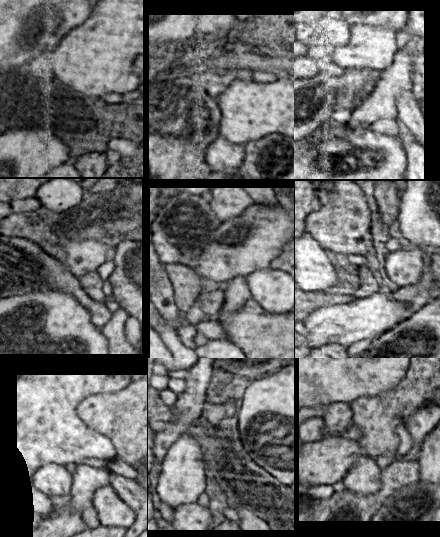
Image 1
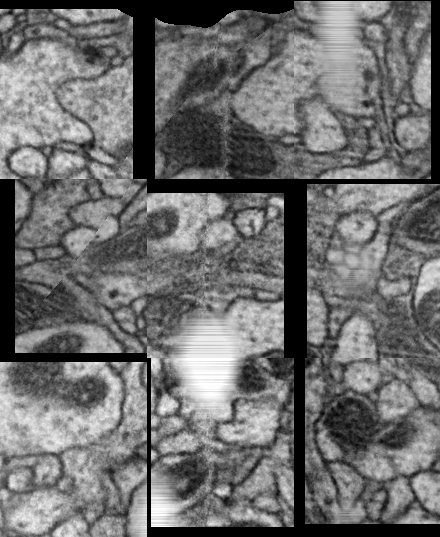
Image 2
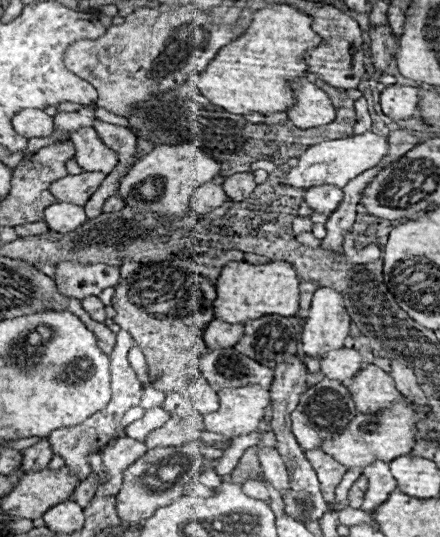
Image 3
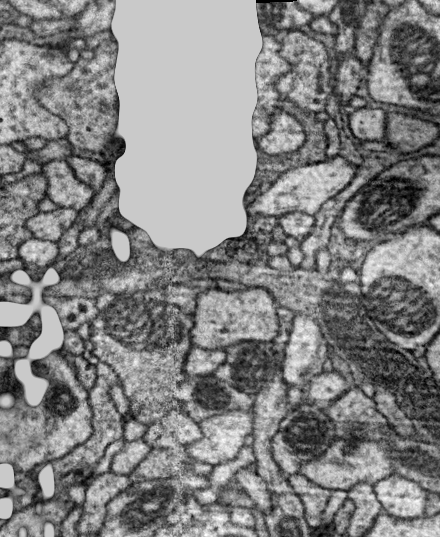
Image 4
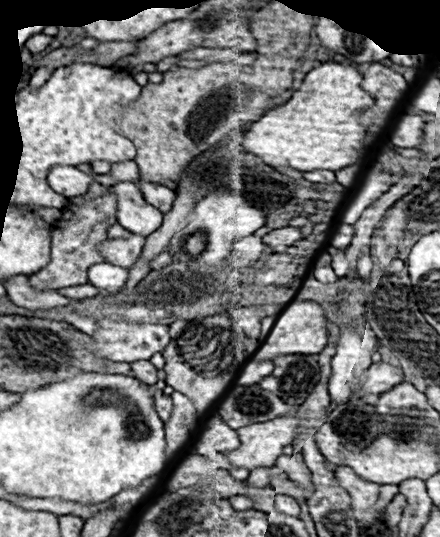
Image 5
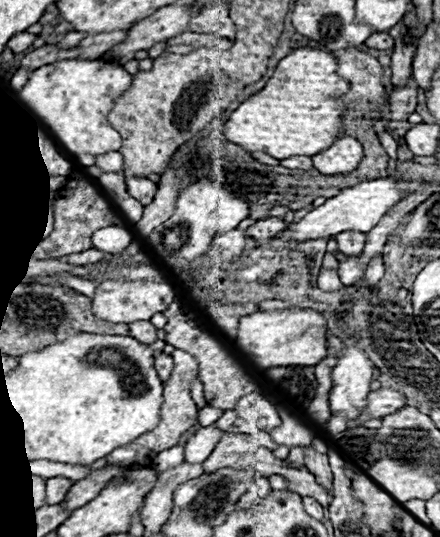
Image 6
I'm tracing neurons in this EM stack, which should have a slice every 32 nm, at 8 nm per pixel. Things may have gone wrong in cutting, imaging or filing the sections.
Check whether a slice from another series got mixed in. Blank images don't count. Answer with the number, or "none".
none

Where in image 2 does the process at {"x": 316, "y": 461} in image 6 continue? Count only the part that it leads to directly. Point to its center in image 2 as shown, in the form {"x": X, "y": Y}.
{"x": 288, "y": 486}

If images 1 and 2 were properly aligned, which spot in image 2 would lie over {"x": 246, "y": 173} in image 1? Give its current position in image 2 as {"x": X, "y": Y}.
{"x": 259, "y": 366}

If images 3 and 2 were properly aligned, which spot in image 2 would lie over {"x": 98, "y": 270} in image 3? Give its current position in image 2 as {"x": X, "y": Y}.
{"x": 130, "y": 281}

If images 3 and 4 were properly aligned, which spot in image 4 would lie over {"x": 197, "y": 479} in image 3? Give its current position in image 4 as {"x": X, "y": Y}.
{"x": 182, "y": 509}

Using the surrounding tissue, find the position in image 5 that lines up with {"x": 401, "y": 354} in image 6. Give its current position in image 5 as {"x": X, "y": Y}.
{"x": 401, "y": 325}

